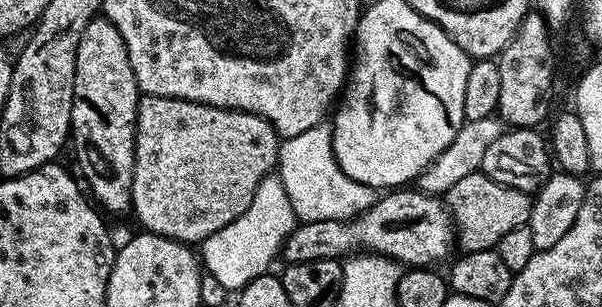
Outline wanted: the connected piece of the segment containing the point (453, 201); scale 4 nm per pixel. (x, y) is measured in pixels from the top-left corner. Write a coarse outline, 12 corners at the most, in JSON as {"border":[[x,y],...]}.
{"border":[[479,172],[446,195],[463,253],[528,225],[532,198]]}

